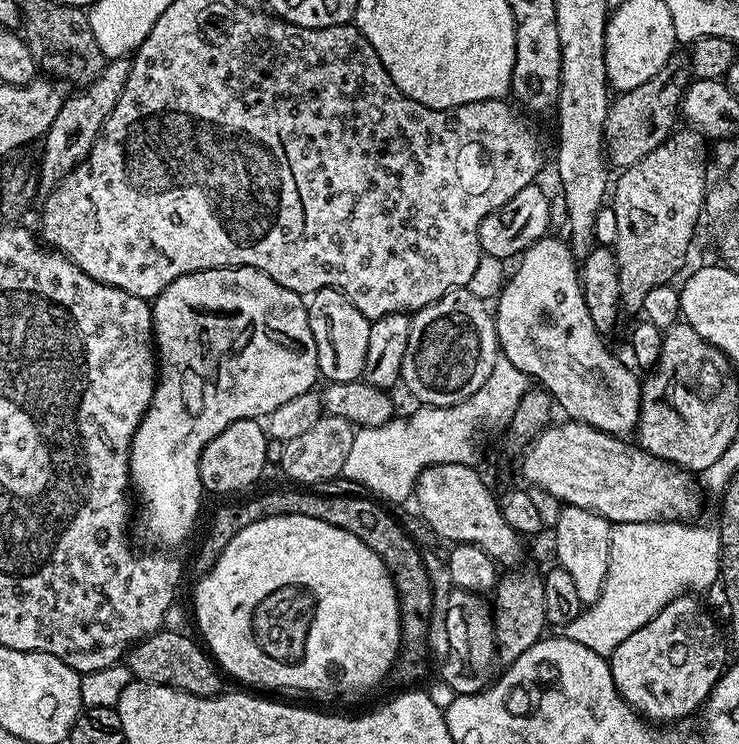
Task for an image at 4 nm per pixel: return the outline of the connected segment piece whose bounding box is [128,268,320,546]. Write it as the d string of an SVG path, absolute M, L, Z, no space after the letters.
M211 268L201 272L191 272L185 276L179 276L162 294L157 296L152 304L152 330L154 333L154 348L158 353L158 383L150 406L144 412L140 420L140 425L136 428L136 433L132 436L132 450L128 453L128 475L131 487L140 495L140 500L144 503L144 528L148 531L148 536L152 540L157 540L157 545L180 544L192 532L192 527L196 524L196 519L200 516L200 503L206 499L206 493L200 481L200 459L202 450L206 450L206 442L226 426L230 426L239 420L260 420L266 418L282 402L290 402L290 398L298 398L298 394L313 391L315 380L318 380L320 367L316 357L316 347L314 346L314 334L310 334L310 322L308 321L308 309L305 301L296 292L286 290L274 278L270 278L265 272L260 272L257 268Z

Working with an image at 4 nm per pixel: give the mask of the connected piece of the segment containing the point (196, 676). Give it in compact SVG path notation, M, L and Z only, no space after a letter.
M161 630L132 645L126 653L126 665L137 680L146 680L149 684L165 684L195 696L219 696L222 691L221 669L211 655L197 644L184 632Z

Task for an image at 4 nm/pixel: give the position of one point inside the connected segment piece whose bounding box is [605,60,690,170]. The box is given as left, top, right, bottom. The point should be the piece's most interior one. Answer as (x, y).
(638, 121)

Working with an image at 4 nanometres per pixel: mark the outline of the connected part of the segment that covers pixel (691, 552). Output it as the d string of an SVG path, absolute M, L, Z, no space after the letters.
M651 520L615 525L602 594L592 605L585 607L580 616L574 618L574 622L566 625L562 630L563 635L569 636L574 642L582 642L582 646L590 646L590 650L607 657L619 644L626 642L630 634L653 620L672 600L696 590L692 588L708 588L712 583L717 583L720 580L720 533L715 527L707 528L704 524L696 523L700 522Z

